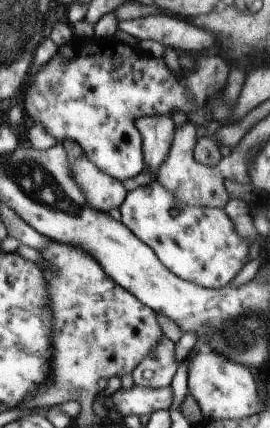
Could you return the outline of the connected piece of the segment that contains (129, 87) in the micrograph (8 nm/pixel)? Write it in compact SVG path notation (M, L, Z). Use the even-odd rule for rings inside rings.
M114 34L110 37L78 35L73 45L76 46L76 55L72 61L66 63L58 50L51 59L36 68L36 73L30 78L23 109L34 123L42 125L56 141L76 142L84 151L84 156L96 167L118 180L124 180L124 183L128 183L128 179L140 179L140 173L145 171L143 139L136 122L143 117L156 115L171 117L176 111L189 115L188 111L192 107L194 111L200 110L214 91L224 87L228 77L226 61L216 55L200 57L198 69L194 73L184 73L182 79L176 79L166 69L162 59L152 59L141 47L130 47Z

